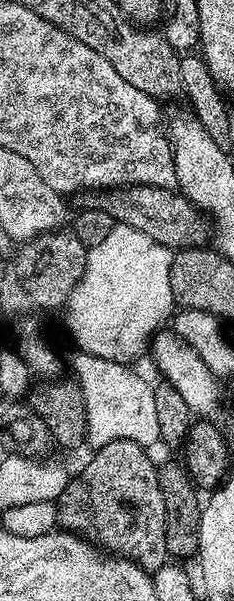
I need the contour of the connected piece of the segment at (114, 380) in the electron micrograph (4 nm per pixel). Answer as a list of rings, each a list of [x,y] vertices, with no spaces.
[[[76,350],[75,371],[79,387],[83,391],[85,413],[87,414],[87,434],[92,448],[109,445],[111,441],[124,439],[150,445],[159,439],[155,388],[147,384],[128,364],[105,361],[105,357],[91,355],[88,351]]]

